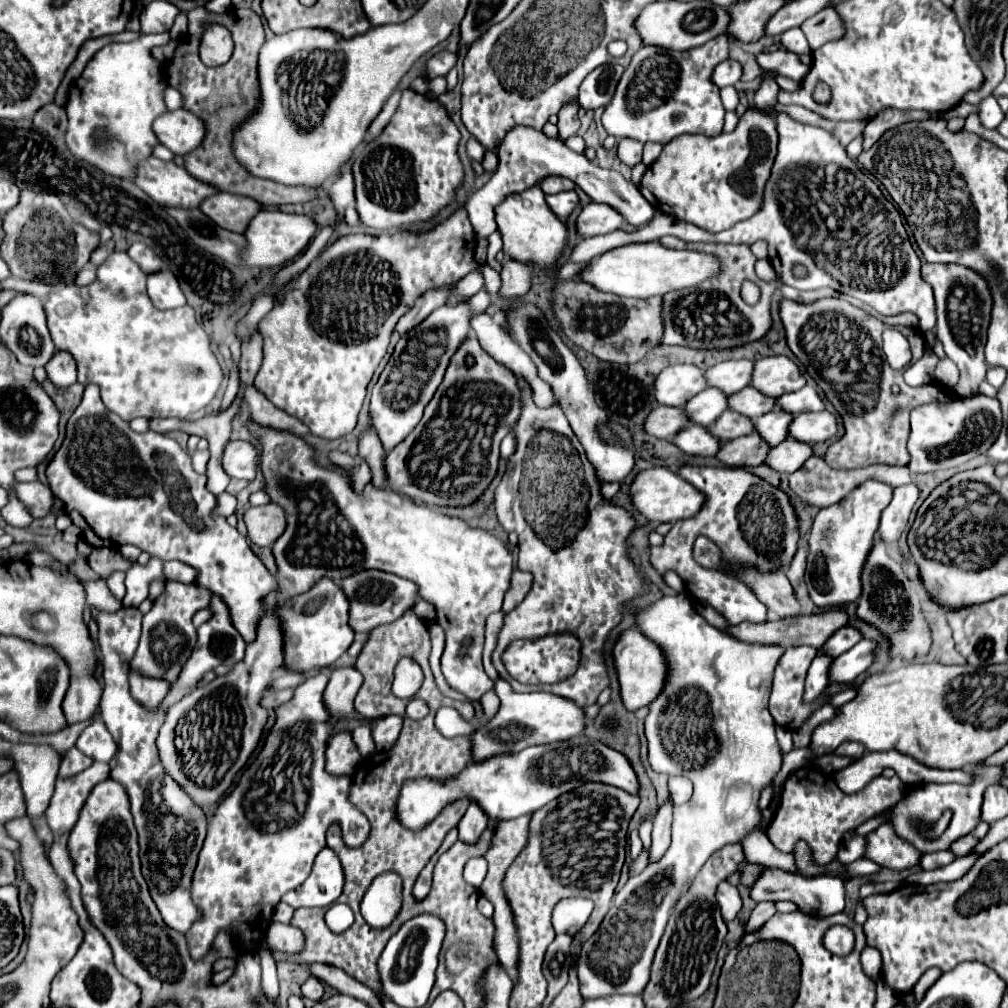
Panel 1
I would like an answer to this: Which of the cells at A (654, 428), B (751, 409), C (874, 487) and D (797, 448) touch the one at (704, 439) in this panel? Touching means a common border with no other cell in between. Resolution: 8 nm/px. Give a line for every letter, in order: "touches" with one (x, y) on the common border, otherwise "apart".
A: touches (680, 430)
B: apart
C: apart
D: apart

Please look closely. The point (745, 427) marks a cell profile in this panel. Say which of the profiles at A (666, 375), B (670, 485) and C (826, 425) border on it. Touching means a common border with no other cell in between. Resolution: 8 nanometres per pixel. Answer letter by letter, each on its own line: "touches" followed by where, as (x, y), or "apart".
A: apart
B: apart
C: apart

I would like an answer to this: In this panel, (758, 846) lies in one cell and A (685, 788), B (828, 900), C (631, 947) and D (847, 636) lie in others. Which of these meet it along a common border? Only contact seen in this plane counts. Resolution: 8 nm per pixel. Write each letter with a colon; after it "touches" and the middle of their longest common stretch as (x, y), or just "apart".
A: apart
B: touches (782, 869)
C: touches (750, 833)
D: apart

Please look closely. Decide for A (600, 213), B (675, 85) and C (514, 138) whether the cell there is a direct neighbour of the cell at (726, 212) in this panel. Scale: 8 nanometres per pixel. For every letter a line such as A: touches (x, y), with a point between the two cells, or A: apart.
A: apart
B: touches (693, 133)
C: touches (645, 198)

